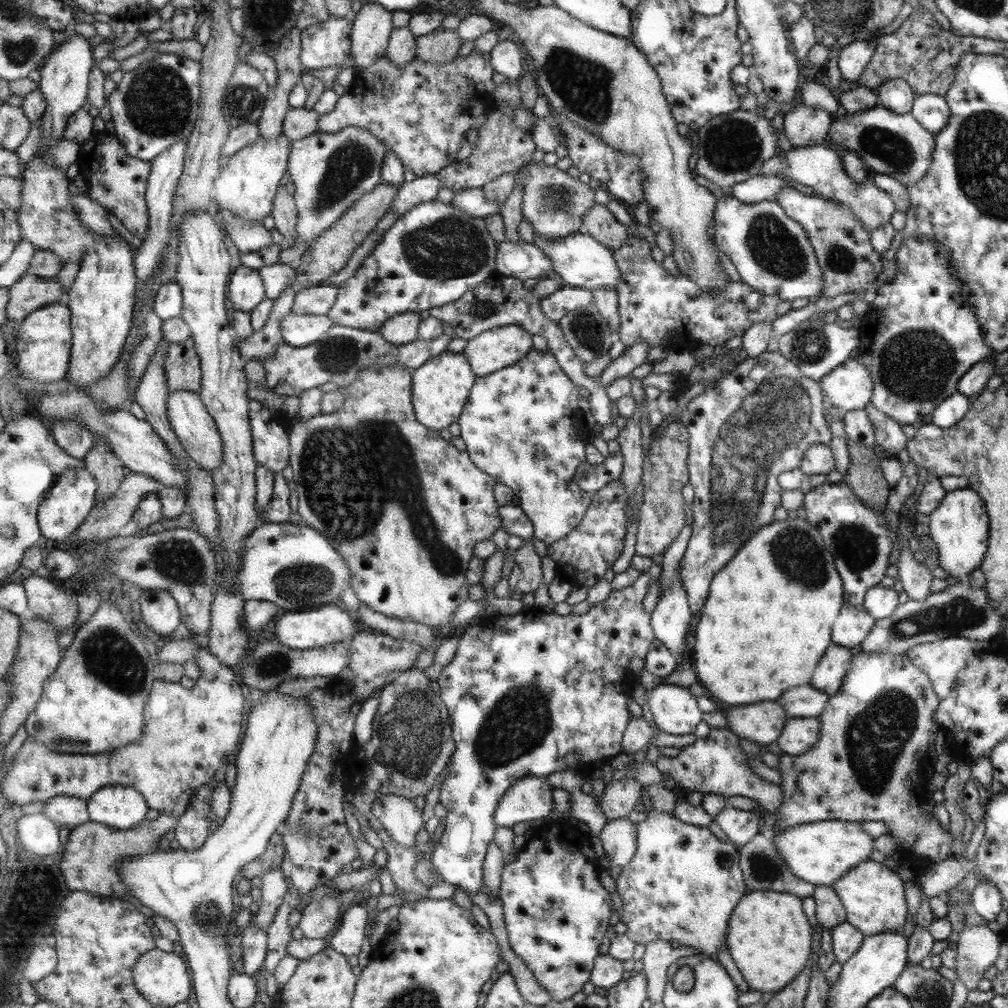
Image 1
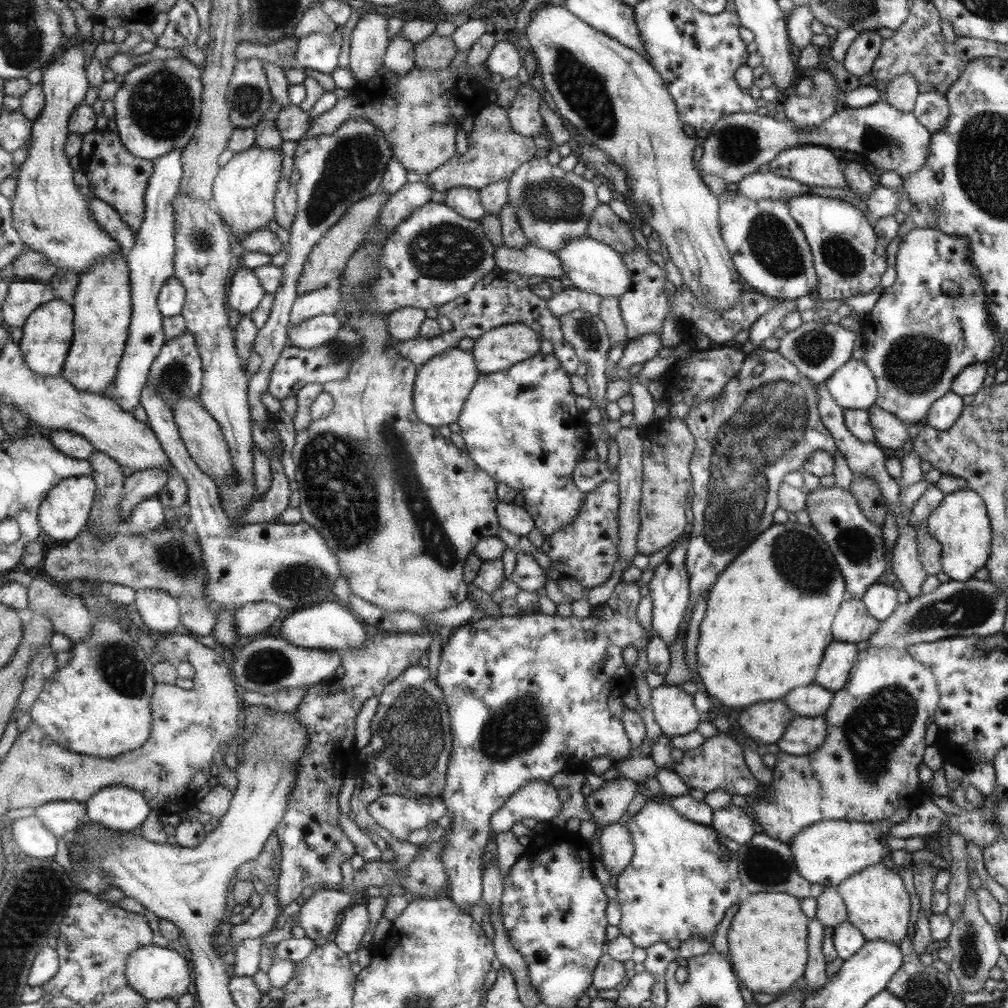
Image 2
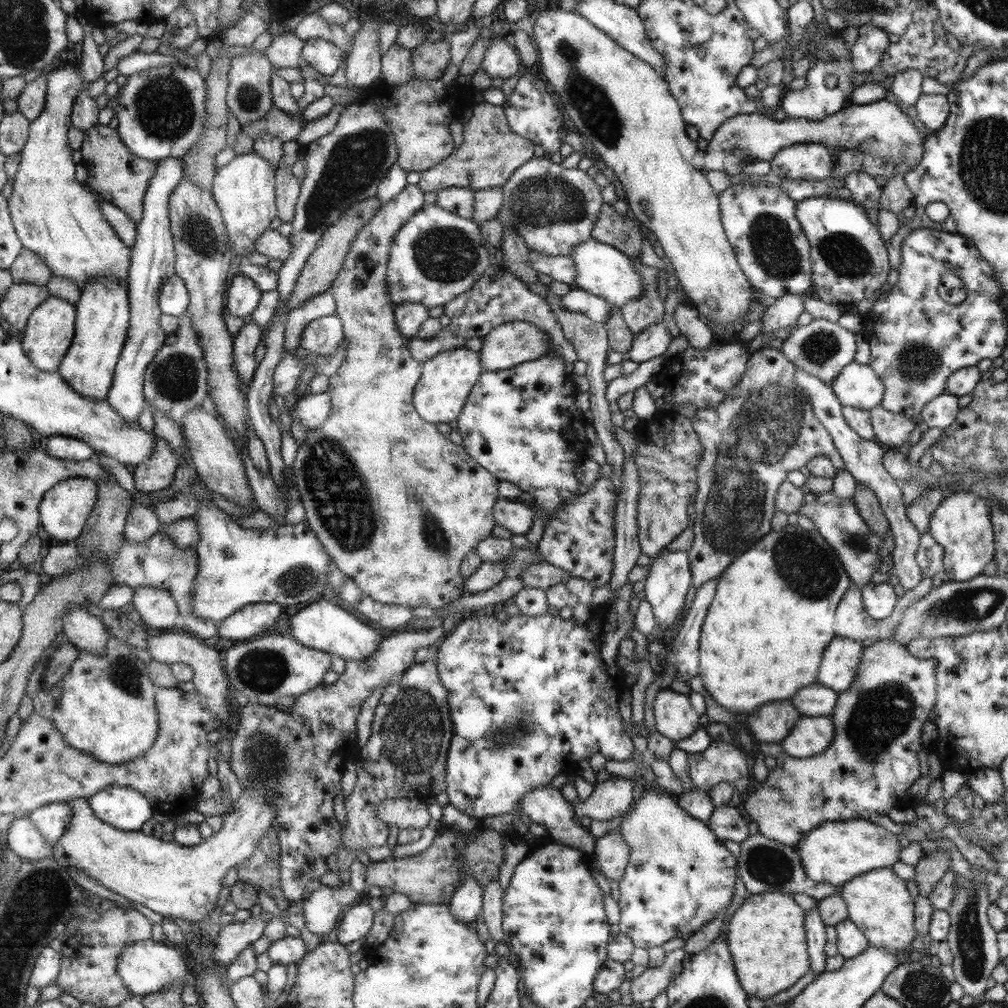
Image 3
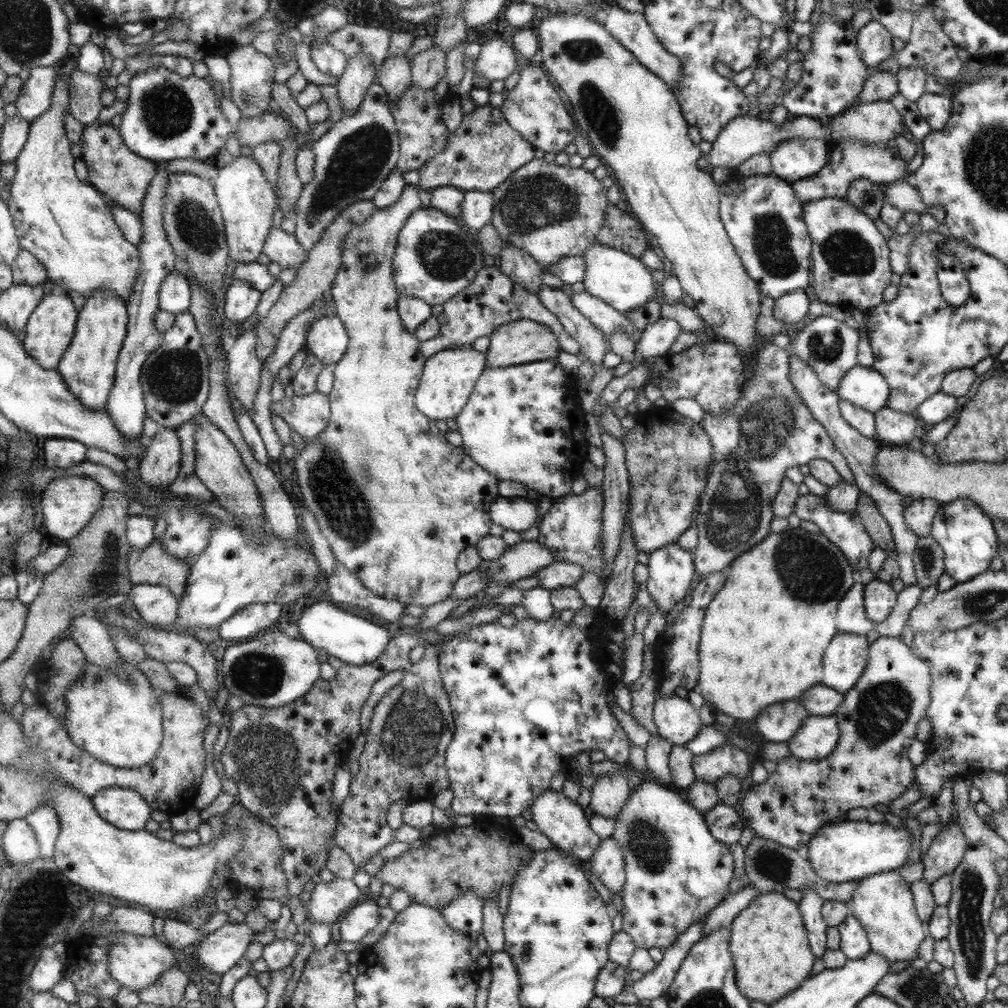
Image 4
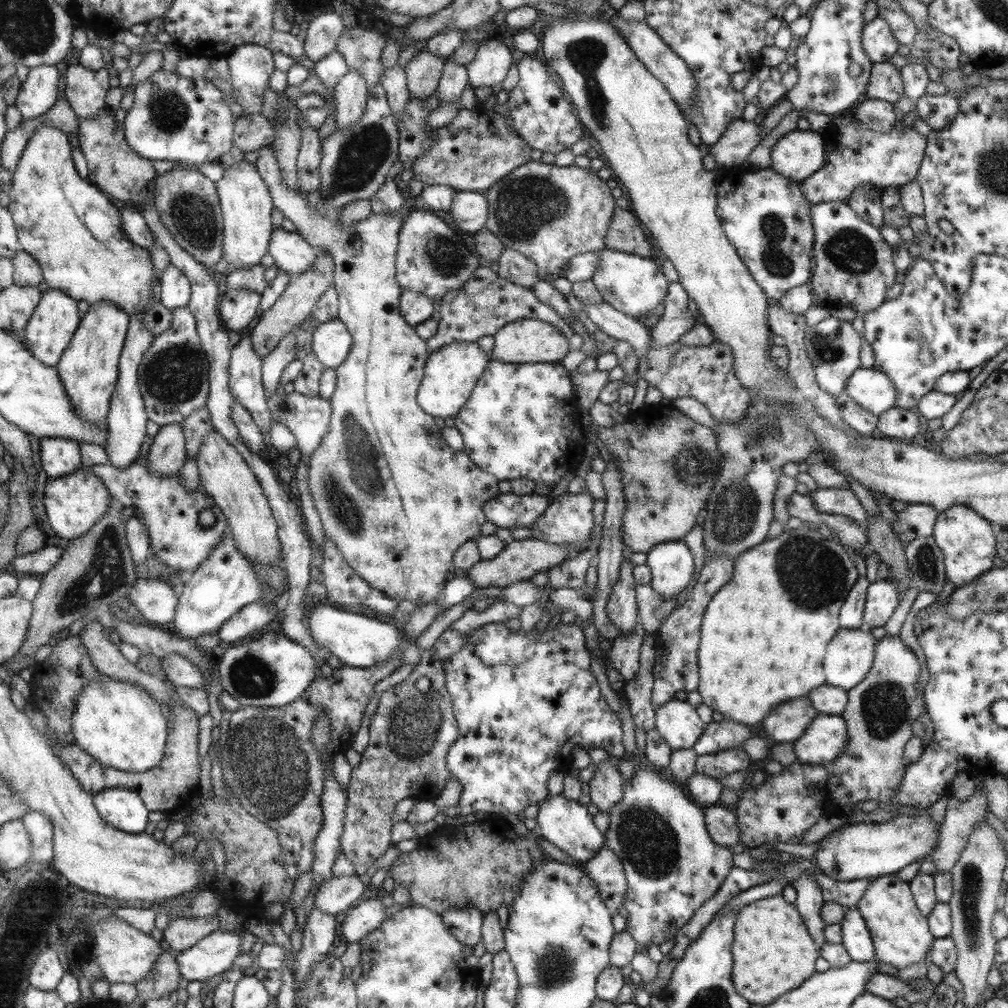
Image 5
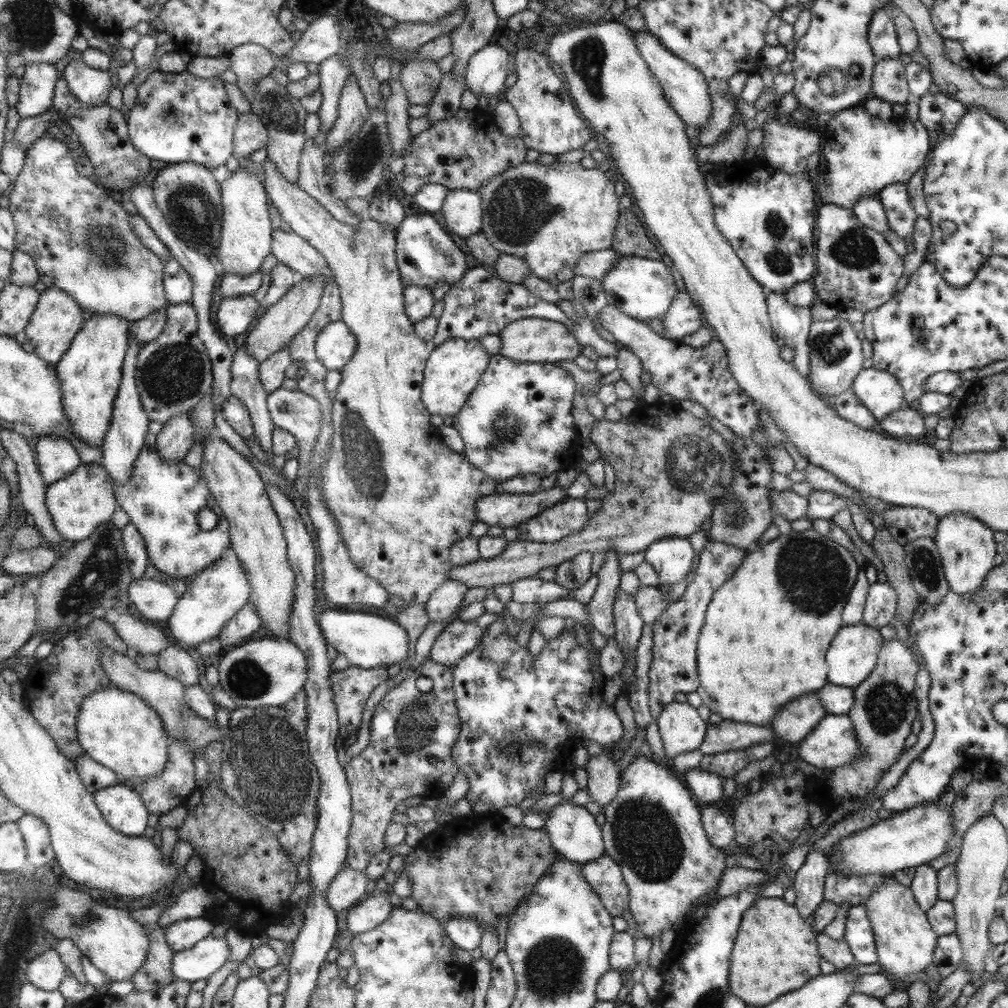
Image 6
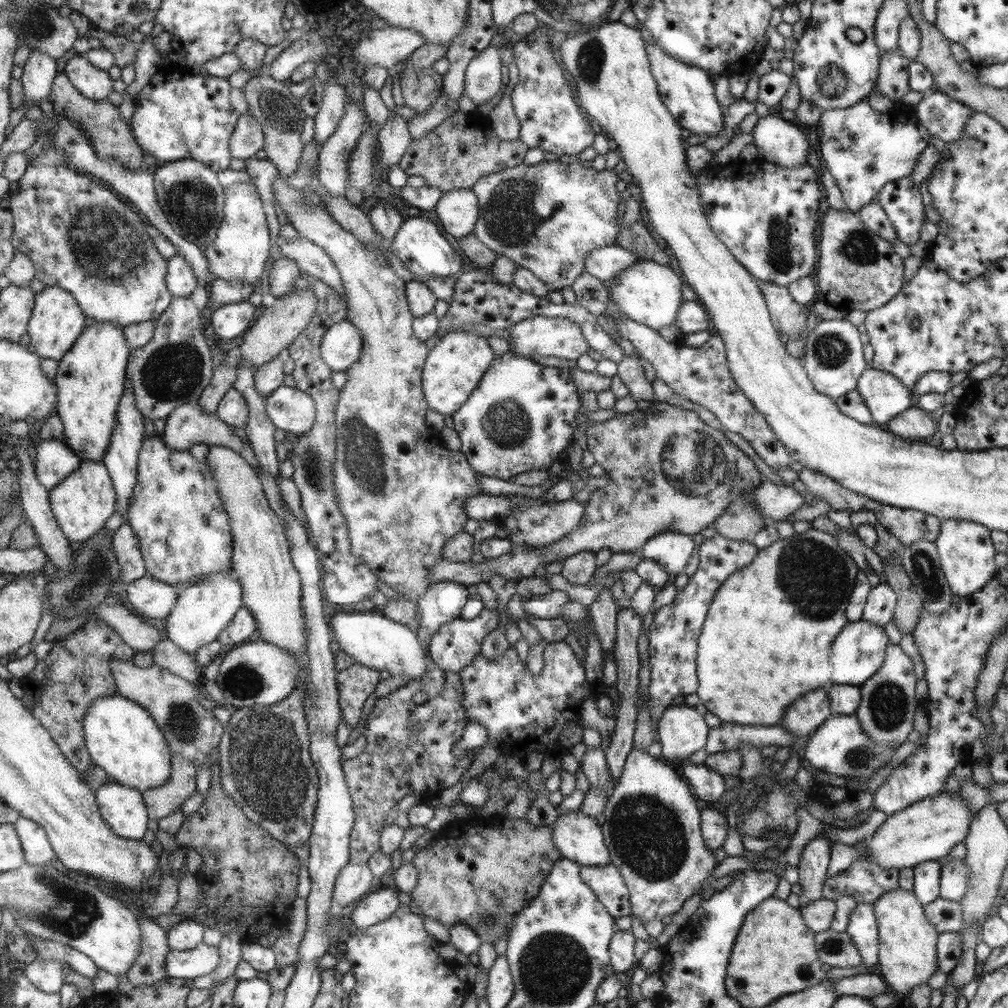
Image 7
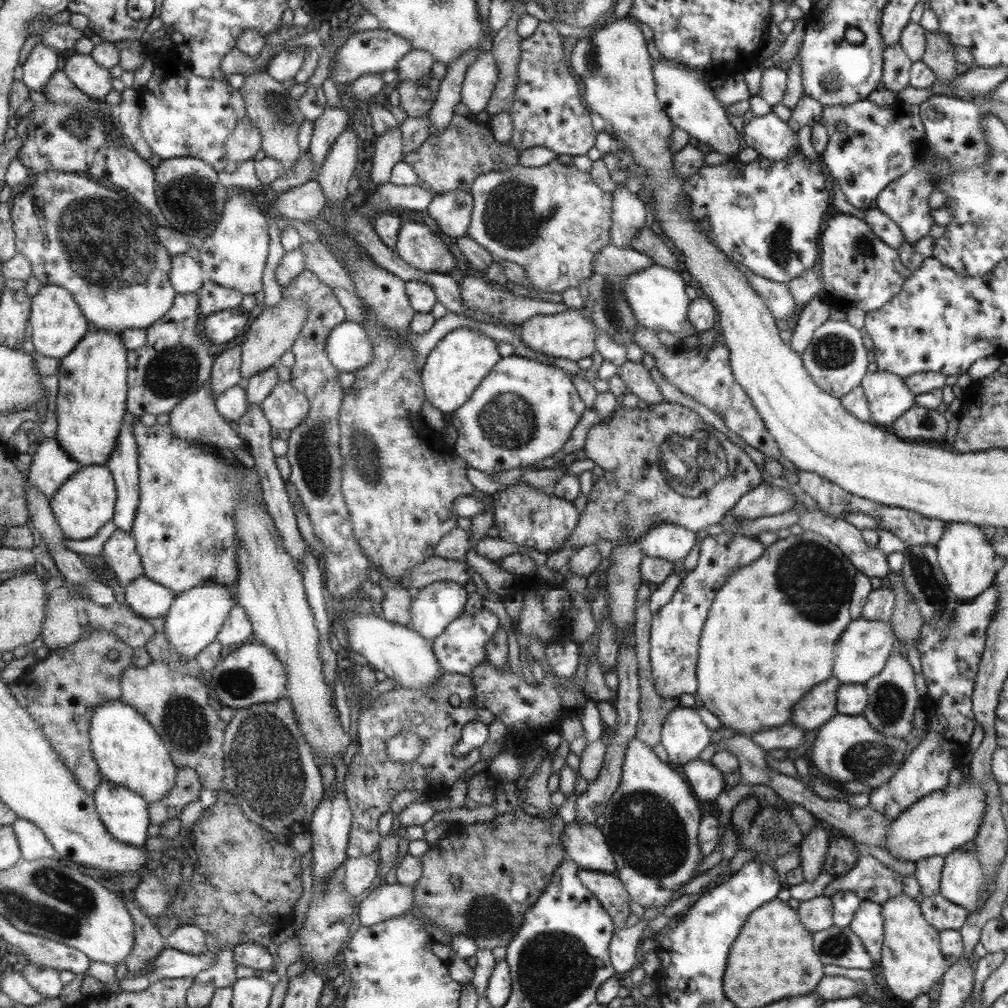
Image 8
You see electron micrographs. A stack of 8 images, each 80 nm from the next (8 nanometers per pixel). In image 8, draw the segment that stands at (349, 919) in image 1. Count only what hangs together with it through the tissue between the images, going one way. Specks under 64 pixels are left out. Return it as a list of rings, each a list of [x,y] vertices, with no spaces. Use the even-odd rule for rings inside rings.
[[[405,884],[375,885],[374,890],[359,904],[361,926],[373,926],[399,917],[414,904],[415,886]]]

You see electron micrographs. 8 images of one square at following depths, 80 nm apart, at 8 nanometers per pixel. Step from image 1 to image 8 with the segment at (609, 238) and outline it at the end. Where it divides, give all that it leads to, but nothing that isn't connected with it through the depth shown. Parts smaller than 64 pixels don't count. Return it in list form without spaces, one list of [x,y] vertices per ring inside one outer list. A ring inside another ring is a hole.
[[[647,225],[643,226],[637,236],[629,242],[629,247],[649,257],[651,262],[657,263],[659,266],[668,267],[671,270],[676,269],[679,257],[673,255],[671,250],[647,228]]]

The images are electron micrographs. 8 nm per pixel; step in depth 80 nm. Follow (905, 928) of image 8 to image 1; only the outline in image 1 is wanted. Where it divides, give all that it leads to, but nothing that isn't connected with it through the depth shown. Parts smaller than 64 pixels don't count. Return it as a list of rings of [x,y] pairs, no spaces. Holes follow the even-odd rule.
[[[867,859],[852,866],[830,886],[846,912],[846,921],[852,923],[863,936],[881,932],[897,932],[906,922],[906,902],[903,900],[901,878],[883,864]]]

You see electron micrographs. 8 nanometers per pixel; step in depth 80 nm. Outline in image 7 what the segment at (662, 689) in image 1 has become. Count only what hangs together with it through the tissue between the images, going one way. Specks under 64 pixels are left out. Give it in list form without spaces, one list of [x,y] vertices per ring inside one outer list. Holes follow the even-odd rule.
[[[686,704],[669,705],[657,722],[661,757],[673,765],[704,748],[707,726],[703,716]]]

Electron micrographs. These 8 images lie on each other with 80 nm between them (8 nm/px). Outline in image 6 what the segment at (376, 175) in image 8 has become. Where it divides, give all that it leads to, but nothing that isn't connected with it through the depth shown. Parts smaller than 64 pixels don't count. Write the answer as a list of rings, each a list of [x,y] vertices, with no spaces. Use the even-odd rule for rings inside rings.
[[[389,78],[387,83],[392,90],[386,99],[386,111],[388,112],[390,135],[394,144],[394,157],[403,157],[411,136],[409,134],[409,122],[411,122],[409,108],[411,108],[412,102],[409,100],[400,78],[397,80]]]

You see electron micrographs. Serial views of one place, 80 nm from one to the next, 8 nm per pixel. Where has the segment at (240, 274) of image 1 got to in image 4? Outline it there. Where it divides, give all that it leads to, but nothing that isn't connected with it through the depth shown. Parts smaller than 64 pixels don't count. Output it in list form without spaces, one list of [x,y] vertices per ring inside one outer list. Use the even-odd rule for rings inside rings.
[[[234,279],[225,295],[225,318],[237,323],[247,320],[257,313],[263,293],[249,281]]]

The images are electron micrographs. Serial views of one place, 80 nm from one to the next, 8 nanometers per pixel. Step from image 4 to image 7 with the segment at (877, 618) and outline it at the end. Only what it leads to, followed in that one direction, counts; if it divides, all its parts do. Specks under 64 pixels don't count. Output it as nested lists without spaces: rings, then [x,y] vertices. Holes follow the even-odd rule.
[[[887,583],[876,584],[866,596],[862,620],[883,626],[895,616],[896,593]]]

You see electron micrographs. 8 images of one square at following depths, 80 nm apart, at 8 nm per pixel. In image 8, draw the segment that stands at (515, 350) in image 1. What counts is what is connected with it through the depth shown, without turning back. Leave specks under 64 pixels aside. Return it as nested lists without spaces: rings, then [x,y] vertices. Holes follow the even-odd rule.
[[[568,309],[559,314],[529,318],[525,323],[520,324],[518,335],[522,342],[521,350],[534,356],[543,354],[576,361],[580,358],[590,357],[591,353],[596,350],[593,320],[587,319],[585,315],[581,315],[581,312],[575,309]]]

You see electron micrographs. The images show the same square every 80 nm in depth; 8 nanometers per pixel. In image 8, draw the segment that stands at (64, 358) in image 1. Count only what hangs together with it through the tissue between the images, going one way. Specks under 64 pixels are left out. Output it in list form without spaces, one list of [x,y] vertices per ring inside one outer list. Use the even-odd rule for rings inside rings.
[[[44,285],[33,296],[30,324],[35,351],[60,361],[68,357],[89,333],[89,320],[83,315],[76,297],[69,289],[57,285]]]

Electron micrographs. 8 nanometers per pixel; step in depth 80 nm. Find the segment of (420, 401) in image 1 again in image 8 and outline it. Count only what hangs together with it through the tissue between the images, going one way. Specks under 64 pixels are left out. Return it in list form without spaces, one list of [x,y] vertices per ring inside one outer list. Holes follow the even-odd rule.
[[[460,326],[447,332],[436,347],[430,350],[421,370],[426,400],[443,414],[451,415],[469,400],[480,382],[491,372],[499,360],[496,341],[488,335],[481,334],[479,330]]]

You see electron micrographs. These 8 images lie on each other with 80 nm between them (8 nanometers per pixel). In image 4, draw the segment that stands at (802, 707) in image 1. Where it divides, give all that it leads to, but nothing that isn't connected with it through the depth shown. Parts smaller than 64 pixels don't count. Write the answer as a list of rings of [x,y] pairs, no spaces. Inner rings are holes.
[[[815,685],[811,690],[805,690],[799,698],[799,702],[805,702],[805,711],[809,716],[830,716],[835,715],[844,701],[844,695],[831,687]]]

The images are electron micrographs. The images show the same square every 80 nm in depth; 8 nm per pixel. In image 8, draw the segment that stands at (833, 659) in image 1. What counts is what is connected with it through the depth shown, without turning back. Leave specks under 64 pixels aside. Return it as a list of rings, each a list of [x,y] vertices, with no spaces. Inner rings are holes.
[[[859,617],[849,622],[844,632],[840,634],[834,650],[834,664],[832,667],[832,677],[835,677],[839,684],[865,685],[877,674],[888,662],[892,654],[895,633],[891,629],[890,623],[879,620],[864,619]]]

